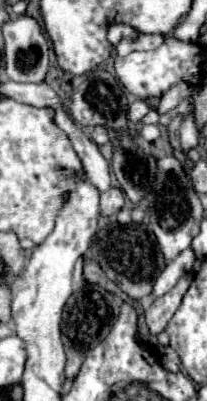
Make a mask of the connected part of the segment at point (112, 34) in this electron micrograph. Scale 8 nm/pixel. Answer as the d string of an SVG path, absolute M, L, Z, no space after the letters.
M116 24L109 27L107 39L113 46L116 46L122 38L137 40L137 32L133 28L129 28L129 25L126 24Z

